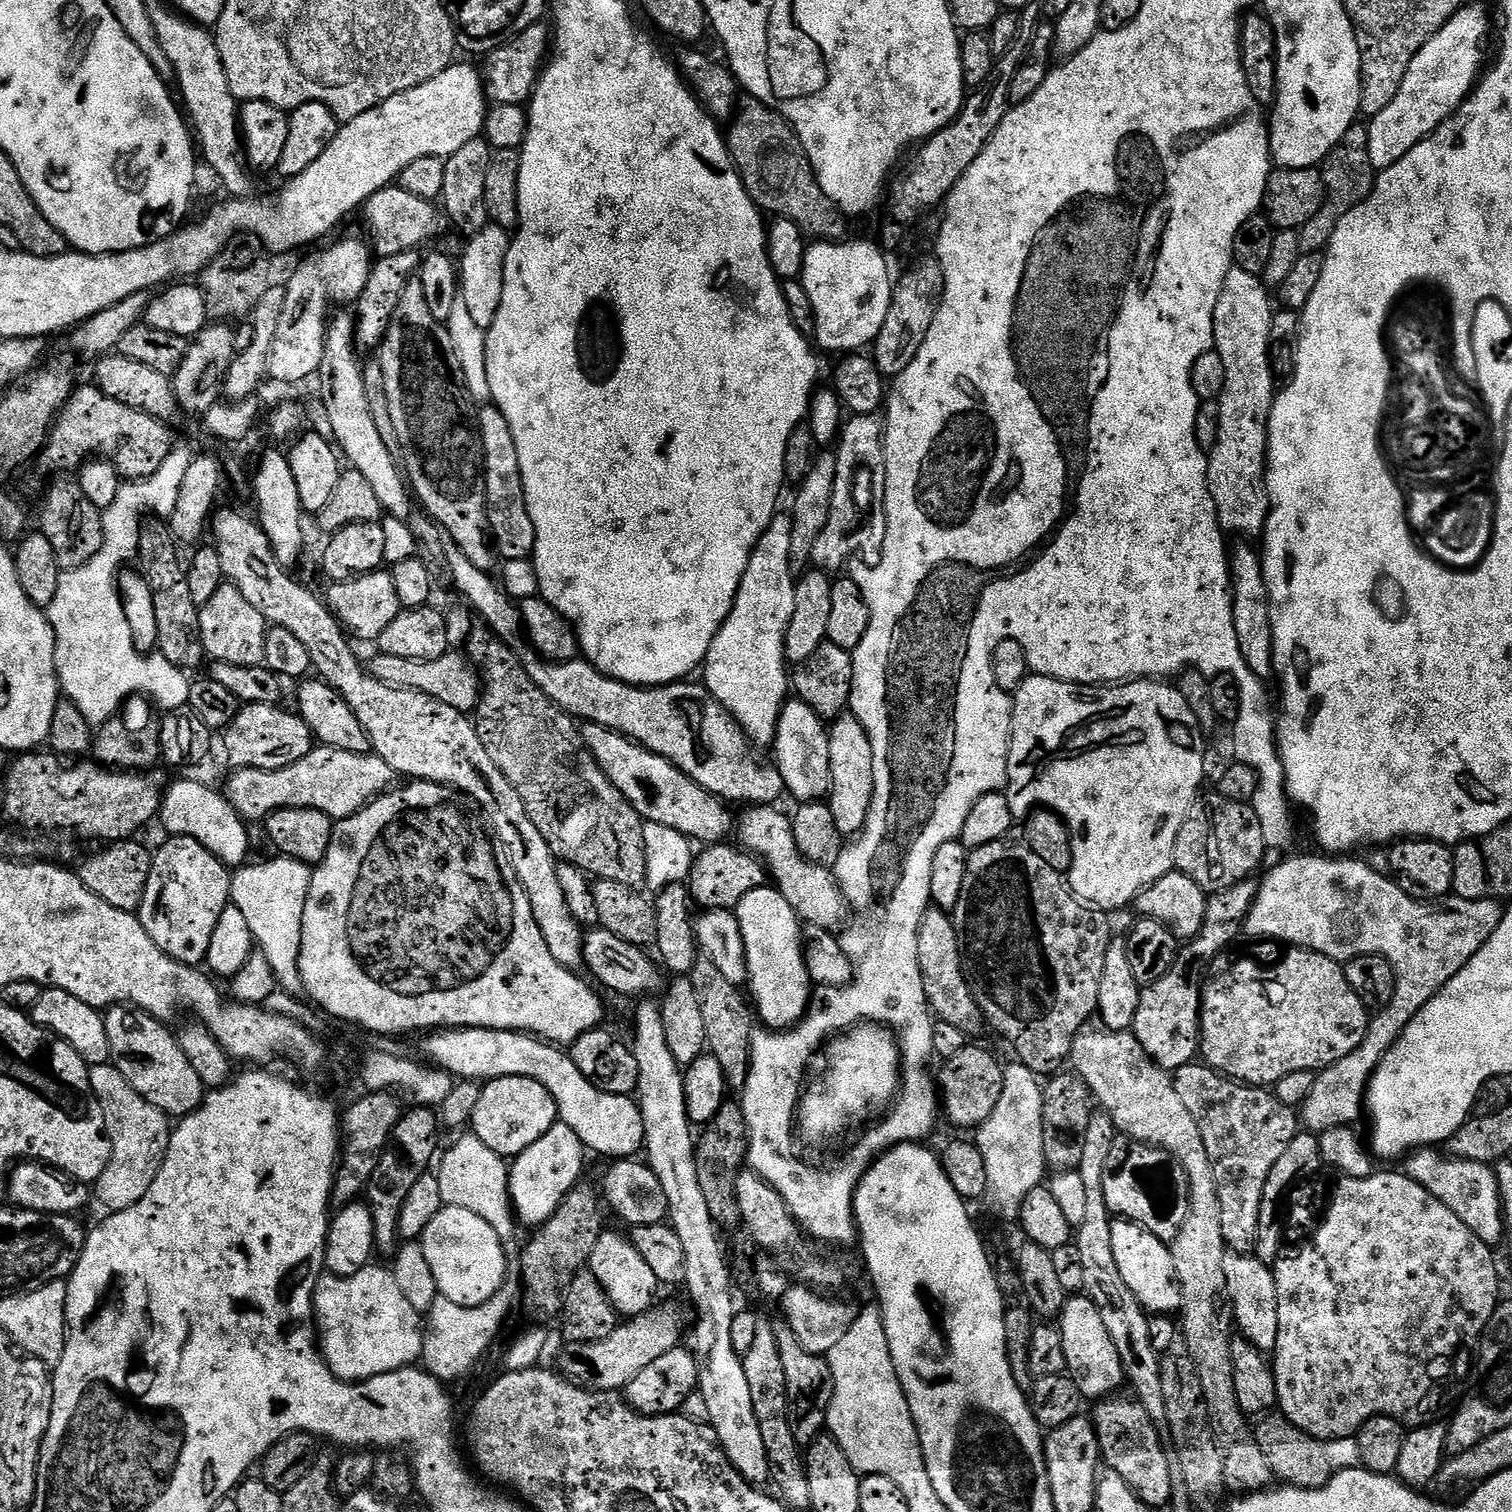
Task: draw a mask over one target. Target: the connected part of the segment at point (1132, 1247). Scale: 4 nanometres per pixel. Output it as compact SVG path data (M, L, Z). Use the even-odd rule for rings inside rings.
M1123 1218L1113 1219L1110 1233L1114 1259L1121 1271L1122 1281L1126 1282L1141 1306L1152 1314L1179 1313L1184 1307L1184 1299L1174 1270L1171 1247L1150 1234L1143 1224L1133 1224Z

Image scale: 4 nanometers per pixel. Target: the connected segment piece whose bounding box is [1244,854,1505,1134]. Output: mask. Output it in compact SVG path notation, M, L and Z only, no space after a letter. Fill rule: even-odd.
M1319 855L1292 856L1269 874L1264 884L1259 885L1256 902L1244 924L1244 932L1252 936L1265 936L1268 940L1285 940L1288 946L1309 948L1311 952L1321 952L1323 956L1341 962L1359 956L1385 956L1396 975L1396 993L1386 1008L1379 1009L1369 1019L1362 1046L1358 1046L1358 1050L1350 1050L1346 1058L1334 1062L1317 1075L1314 1090L1310 1090L1298 1112L1303 1127L1313 1134L1321 1134L1332 1127L1355 1125L1360 1112L1362 1116L1365 1111L1368 1084L1382 1058L1386 1058L1388 1051L1396 1045L1397 1038L1416 1017L1418 1010L1422 1010L1430 998L1437 996L1444 989L1444 984L1457 976L1466 962L1470 962L1470 958L1482 950L1490 934L1498 930L1505 913L1498 900L1467 900L1455 894L1439 902L1415 900L1407 896L1395 880L1383 872L1375 872L1363 859Z

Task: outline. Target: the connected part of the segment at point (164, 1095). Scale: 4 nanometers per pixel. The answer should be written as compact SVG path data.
M113 1004L103 1013L103 1018L106 1038L110 1038L112 1047L111 1063L146 1102L172 1118L183 1118L203 1105L205 1086L194 1071L194 1062L182 1054L173 1029L168 1029L171 1027L165 1021L155 1020L135 1006L122 1004Z

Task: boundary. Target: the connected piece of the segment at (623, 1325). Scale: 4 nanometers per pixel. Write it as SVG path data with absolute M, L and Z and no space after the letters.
M660 1304L643 1312L640 1316L634 1316L625 1319L623 1322L617 1323L616 1329L610 1333L605 1340L590 1340L587 1342L572 1342L567 1345L568 1349L560 1356L559 1371L563 1373L572 1383L580 1385L582 1388L589 1389L593 1392L620 1392L627 1389L636 1375L646 1366L650 1366L650 1362L662 1358L662 1354L666 1354L670 1350L681 1347L683 1338L686 1336L686 1328L684 1332L684 1312L676 1304Z

